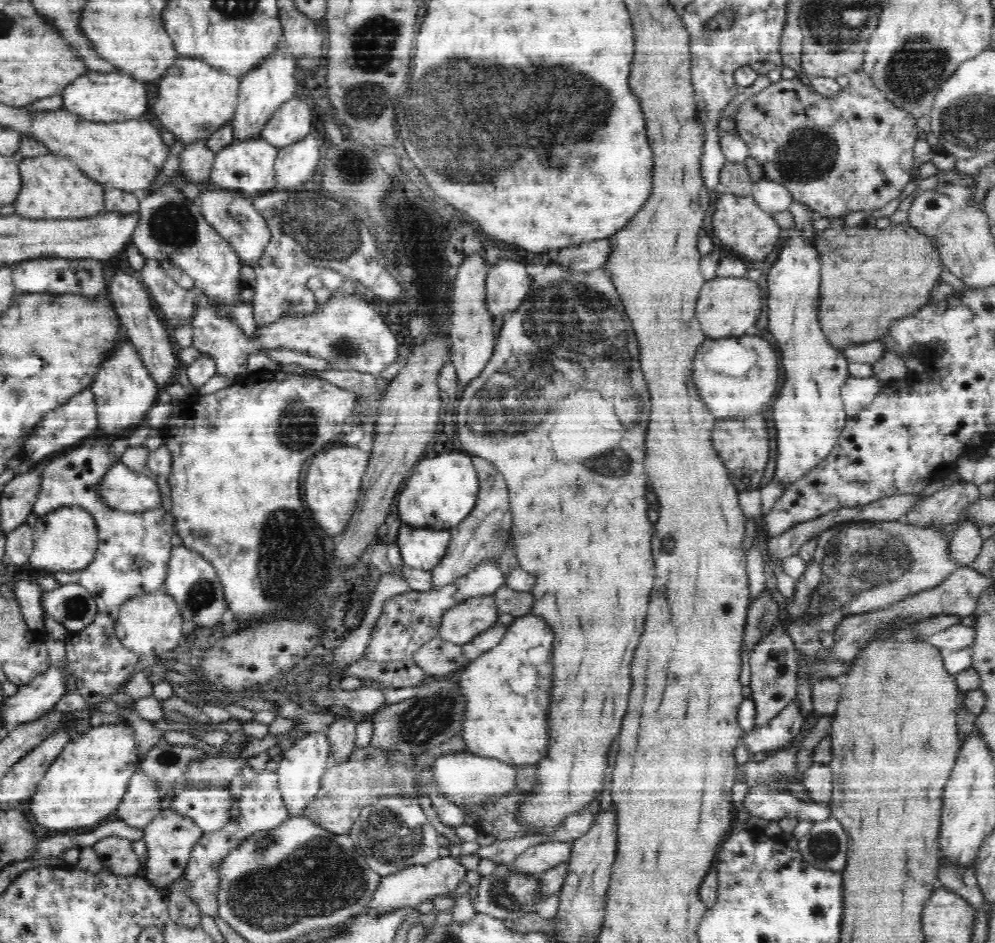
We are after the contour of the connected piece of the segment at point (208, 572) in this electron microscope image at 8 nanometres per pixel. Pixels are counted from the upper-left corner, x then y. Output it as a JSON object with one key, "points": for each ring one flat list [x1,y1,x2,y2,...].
{"points":[[183,544,173,547,167,562,167,573,161,591,176,601,184,622,192,622,196,628,216,628,228,613,228,603,225,598,223,586,211,562,200,553,187,549]]}

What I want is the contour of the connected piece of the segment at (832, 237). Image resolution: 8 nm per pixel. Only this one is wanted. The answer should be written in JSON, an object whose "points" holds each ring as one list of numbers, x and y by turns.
{"points":[[838,218,837,221,830,222,830,227,816,232,816,240,814,240,815,249,819,254,819,261,821,262,821,284,820,284,820,306,818,306,818,318,820,318,820,325,823,333,826,335,827,341,838,349,841,353,850,345,857,345,858,343,870,342,872,340,879,340,883,335,887,334,891,323,895,319,905,317,906,315,914,314,920,307,928,305,928,298,932,288,936,286,944,266,942,266,942,258,940,253,940,243,937,242,933,236,922,234,915,227,910,225,908,221,903,223,895,223,896,228,885,229,874,228,860,228,860,227,846,227,844,225,844,218]]}

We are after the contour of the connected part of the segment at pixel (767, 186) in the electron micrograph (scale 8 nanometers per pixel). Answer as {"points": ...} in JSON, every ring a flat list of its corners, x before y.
{"points":[[767,177,754,181,751,194,759,207,771,214,790,210,790,202,793,200,784,186]]}

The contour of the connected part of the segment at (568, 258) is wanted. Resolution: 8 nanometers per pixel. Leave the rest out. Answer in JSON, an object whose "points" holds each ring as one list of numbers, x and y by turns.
{"points":[[598,240,598,242,588,242,586,246,574,246,574,248,560,249,551,253,557,258,559,264,564,264,566,268,574,271,591,271,598,267,603,267,606,258,609,258,612,245,608,240]]}

